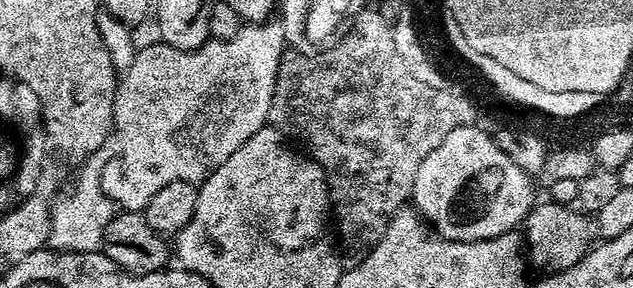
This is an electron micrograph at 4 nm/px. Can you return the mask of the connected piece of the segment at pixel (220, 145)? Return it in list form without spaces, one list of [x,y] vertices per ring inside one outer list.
[[[269,19],[263,23],[245,24],[232,41],[212,39],[202,48],[193,49],[190,53],[181,53],[179,49],[163,43],[155,44],[148,45],[145,49],[141,48],[137,52],[135,59],[130,63],[130,67],[123,70],[116,86],[114,125],[118,130],[118,137],[120,133],[120,149],[124,152],[124,169],[128,172],[128,194],[124,197],[123,208],[129,213],[141,212],[150,203],[150,199],[154,199],[154,195],[158,195],[158,191],[162,191],[162,187],[166,187],[170,183],[175,181],[203,183],[215,169],[222,167],[222,163],[226,163],[226,159],[230,159],[230,155],[234,155],[234,151],[238,151],[238,147],[242,147],[242,143],[246,143],[246,139],[250,139],[250,135],[254,135],[269,124],[268,112],[270,111],[272,96],[276,90],[278,67],[286,52],[284,26],[276,19]]]

